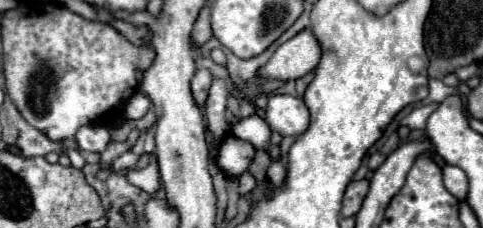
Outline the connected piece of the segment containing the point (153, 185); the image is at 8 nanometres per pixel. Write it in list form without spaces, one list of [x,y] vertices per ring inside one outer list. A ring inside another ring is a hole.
[[[151,157],[151,163],[145,169],[133,169],[127,171],[127,181],[143,191],[147,191],[149,195],[153,195],[159,189],[159,169],[157,169],[157,161],[155,157]]]

